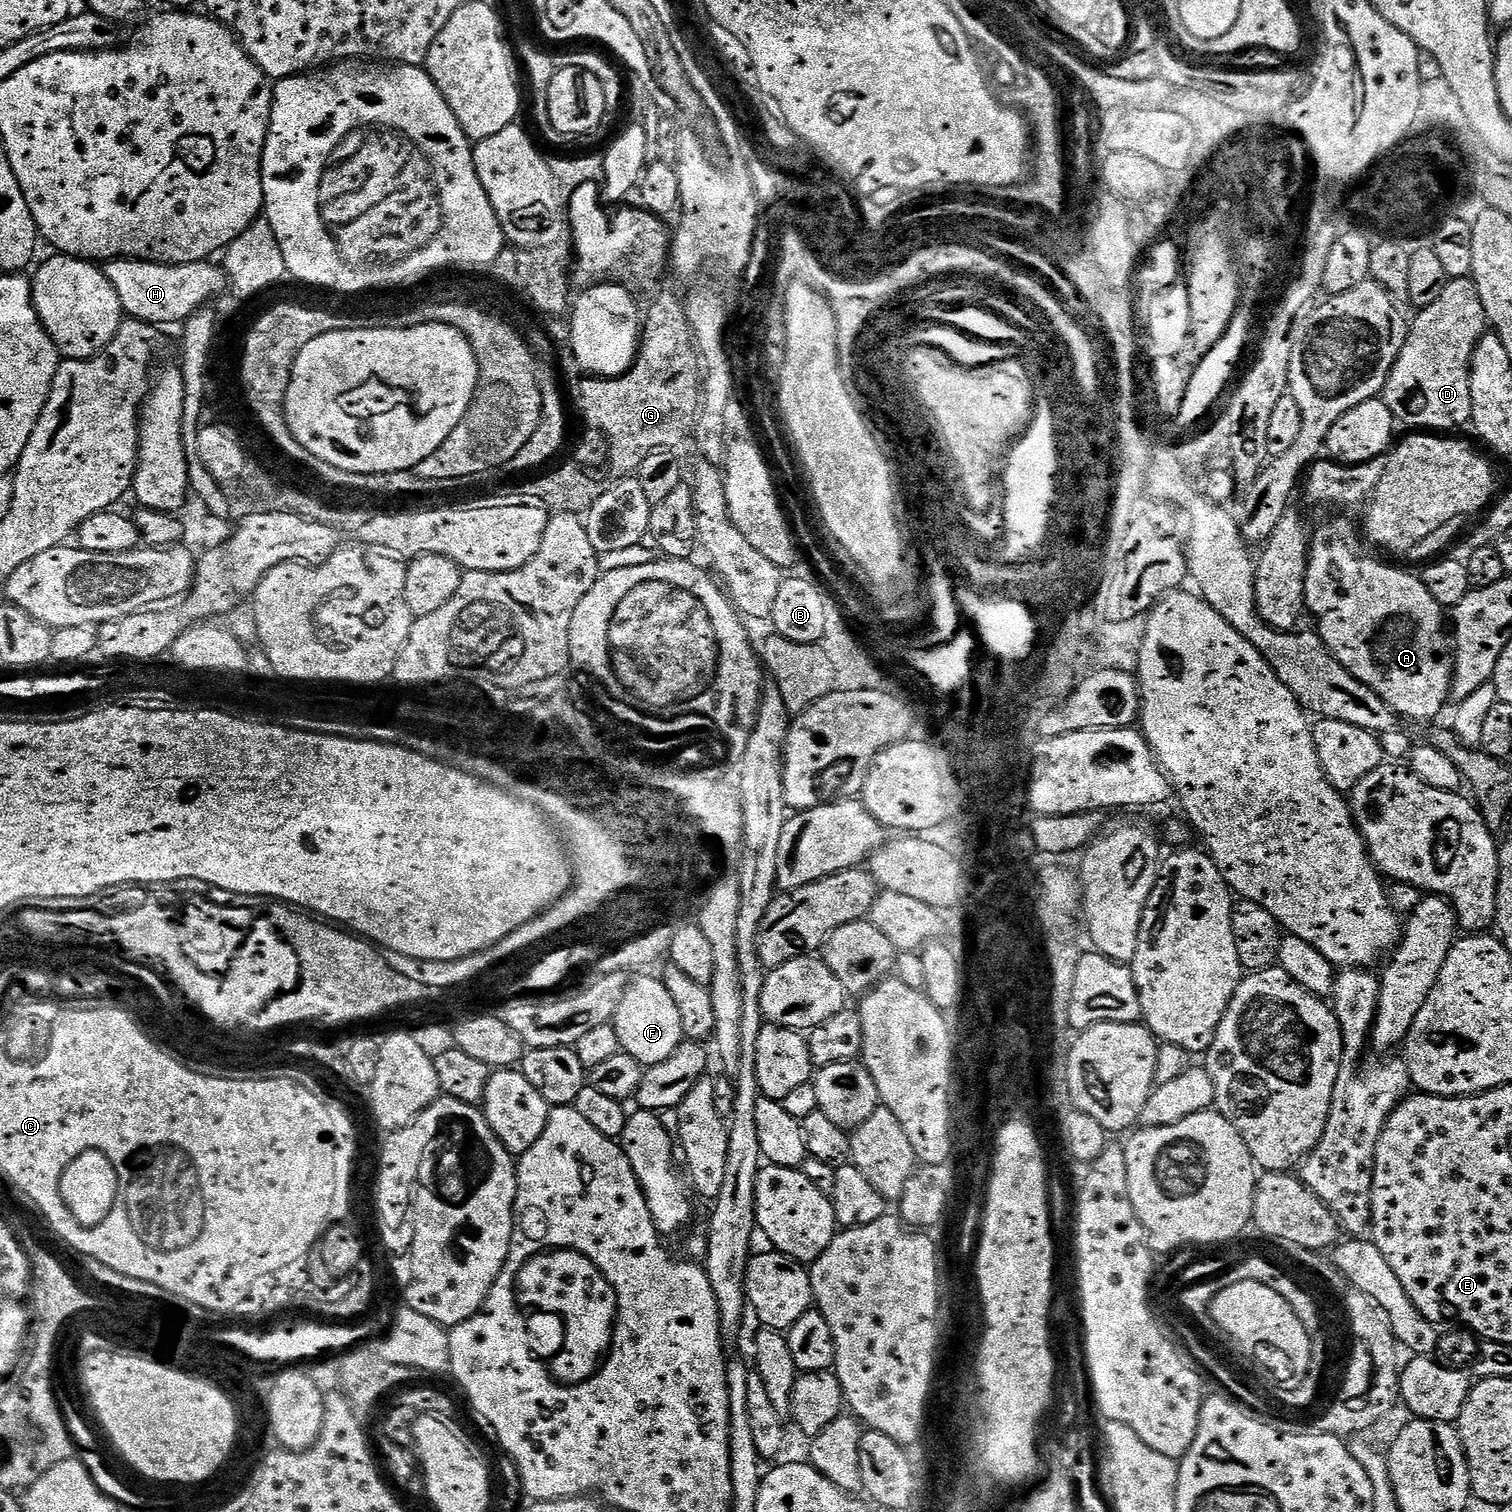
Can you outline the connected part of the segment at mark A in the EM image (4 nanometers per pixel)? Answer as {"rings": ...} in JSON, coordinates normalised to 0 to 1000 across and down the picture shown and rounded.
{"rings":[[[878,344],[874,348],[871,352],[868,351],[866,354],[866,362],[865,363],[865,376],[864,377],[864,385],[862,386],[862,401],[869,409],[873,412],[872,419],[876,423],[876,427],[878,428],[882,433],[882,435],[885,435],[885,438],[888,438],[889,442],[893,443],[893,446],[896,446],[896,448],[898,448],[898,451],[901,451],[903,454],[906,454],[906,456],[909,456],[909,459],[911,459],[914,462],[919,466],[924,473],[929,474],[931,476],[947,476],[955,468],[955,465],[958,465],[960,460],[960,448],[962,446],[962,429],[959,425],[959,421],[955,419],[955,410],[956,413],[956,405],[953,402],[951,398],[948,398],[948,393],[946,393],[946,390],[943,390],[941,383],[938,380],[933,381],[931,378],[928,378],[926,376],[920,376],[918,373],[915,373],[913,370],[909,370],[907,368],[902,366],[902,362],[899,360],[900,353],[892,344]]]}

